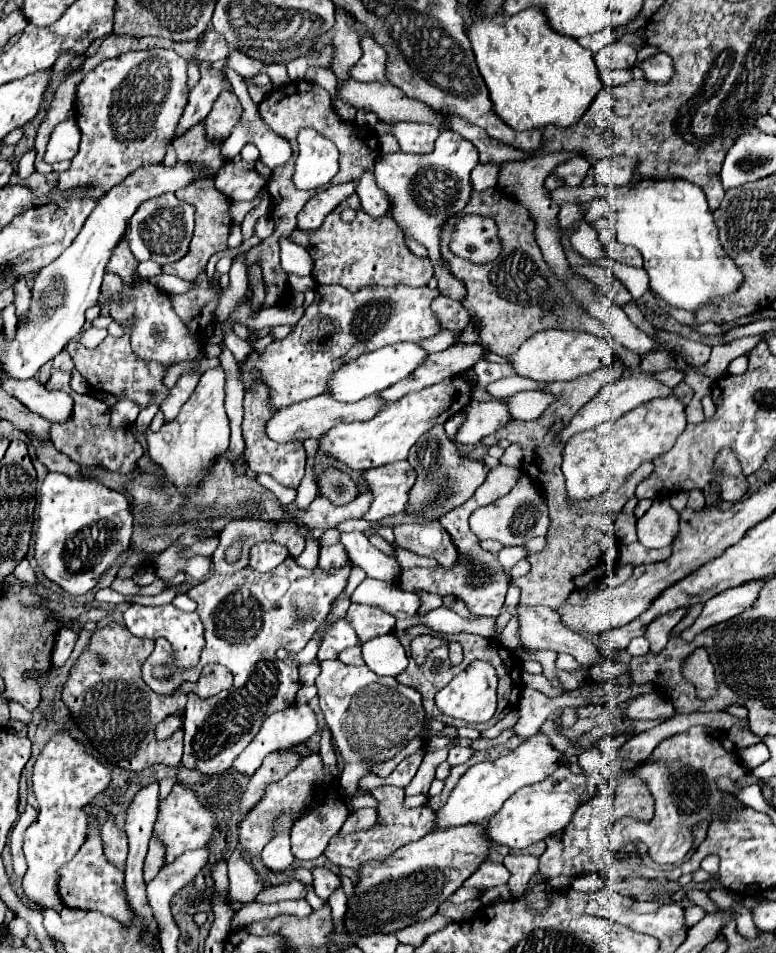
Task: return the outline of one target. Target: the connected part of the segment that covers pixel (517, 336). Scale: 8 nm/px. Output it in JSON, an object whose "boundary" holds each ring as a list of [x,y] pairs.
{"boundary":[[[496,187],[482,193],[472,191],[472,201],[462,211],[464,215],[476,213],[492,217],[498,223],[502,239],[502,255],[488,265],[472,265],[472,261],[456,257],[448,247],[452,235],[442,235],[440,243],[442,257],[452,265],[452,275],[460,277],[466,283],[468,293],[462,299],[462,305],[470,315],[478,319],[480,343],[486,349],[498,355],[512,355],[522,345],[522,341],[542,329],[578,329],[594,333],[608,341],[612,339],[608,329],[602,327],[602,323],[598,323],[596,319],[588,317],[578,305],[574,305],[566,291],[558,285],[540,253],[540,247],[536,245],[534,221],[522,205],[512,201],[512,197]]]}

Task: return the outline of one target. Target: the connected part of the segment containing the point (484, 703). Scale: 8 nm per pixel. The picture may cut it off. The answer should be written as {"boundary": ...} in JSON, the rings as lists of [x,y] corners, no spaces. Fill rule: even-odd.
{"boundary":[[[476,659],[472,661],[466,671],[462,671],[460,675],[456,675],[448,687],[444,687],[438,695],[436,695],[436,705],[438,709],[448,715],[448,717],[456,717],[468,723],[486,723],[488,719],[492,719],[497,707],[497,675],[492,665]]]}

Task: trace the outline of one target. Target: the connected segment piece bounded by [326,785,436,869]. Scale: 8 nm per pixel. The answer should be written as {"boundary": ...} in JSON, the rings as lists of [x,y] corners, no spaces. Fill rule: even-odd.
{"boundary":[[[382,785],[372,791],[372,795],[378,799],[378,829],[368,829],[368,831],[358,831],[354,835],[346,837],[332,837],[326,849],[326,857],[344,867],[360,869],[368,861],[386,861],[396,849],[410,841],[418,841],[420,837],[428,835],[430,831],[436,829],[436,813],[426,805],[426,807],[416,807],[416,809],[404,809],[402,799],[404,799],[404,789],[392,787],[392,785]]]}

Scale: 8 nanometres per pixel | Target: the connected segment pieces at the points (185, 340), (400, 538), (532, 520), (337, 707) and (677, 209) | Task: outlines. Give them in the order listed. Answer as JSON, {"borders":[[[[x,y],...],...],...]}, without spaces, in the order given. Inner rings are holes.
{"borders":[[[[124,239],[124,243],[118,243],[114,249],[114,255],[110,259],[110,263],[106,265],[106,271],[118,273],[124,279],[124,303],[122,305],[114,305],[110,297],[106,297],[106,301],[110,303],[110,315],[122,323],[124,319],[134,319],[134,329],[130,333],[130,341],[132,341],[132,351],[138,359],[150,363],[164,363],[164,365],[172,365],[172,363],[180,363],[180,361],[192,361],[192,359],[202,359],[206,353],[202,349],[202,345],[198,341],[194,341],[194,337],[190,337],[188,327],[180,321],[180,317],[174,313],[168,295],[162,293],[160,289],[156,289],[154,285],[148,285],[146,279],[140,279],[134,271],[136,271],[136,259],[132,257],[132,251]]],[[[438,523],[394,525],[396,543],[416,555],[434,557],[442,567],[452,567],[458,561],[450,533]]],[[[524,477],[508,495],[474,511],[469,518],[469,525],[480,541],[490,539],[500,541],[502,545],[524,545],[538,535],[546,535],[550,519],[544,497],[532,487],[532,481]]],[[[320,661],[318,665],[320,675],[316,687],[320,709],[344,761],[338,783],[344,795],[352,797],[358,789],[358,781],[372,773],[374,765],[398,755],[424,727],[420,693],[412,687],[400,685],[394,677],[380,677],[368,667],[352,667],[344,665],[342,661]]],[[[682,179],[640,181],[626,195],[618,195],[614,187],[560,187],[550,191],[556,203],[576,199],[586,205],[594,197],[606,197],[616,211],[618,241],[634,245],[644,257],[644,269],[650,275],[650,291],[670,307],[698,311],[704,303],[722,295],[732,295],[744,283],[744,275],[732,257],[724,253],[718,241],[718,229],[708,209],[704,191]]]]}

